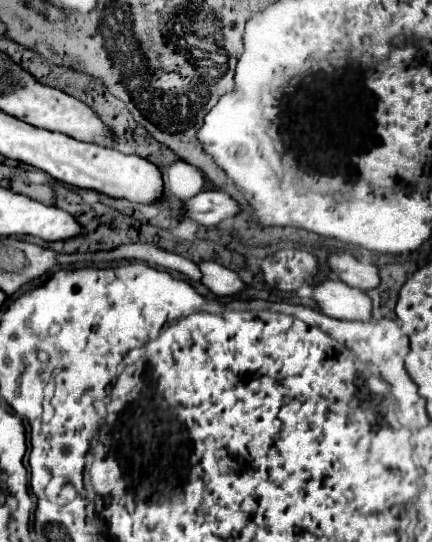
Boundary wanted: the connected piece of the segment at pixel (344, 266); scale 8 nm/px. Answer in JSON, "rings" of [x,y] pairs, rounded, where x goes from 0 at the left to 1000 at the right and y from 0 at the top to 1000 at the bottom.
{"rings":[[[769,469],[759,476],[759,487],[769,494],[769,502],[782,498],[787,517],[833,531],[843,539],[866,535],[870,528],[880,528],[880,498],[866,487],[838,487],[833,480],[824,480],[810,469]]]}

